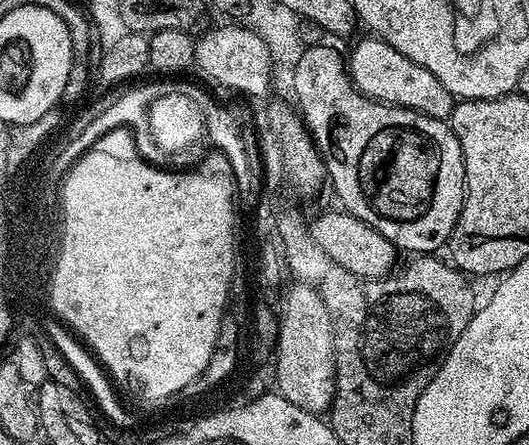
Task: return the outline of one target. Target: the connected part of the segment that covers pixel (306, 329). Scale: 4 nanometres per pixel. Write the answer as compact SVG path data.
M312 283L306 289L296 289L286 300L287 309L281 315L284 329L280 343L280 383L284 393L296 404L317 415L327 414L331 410L328 399L336 394L336 356L330 311L326 311L319 288Z

